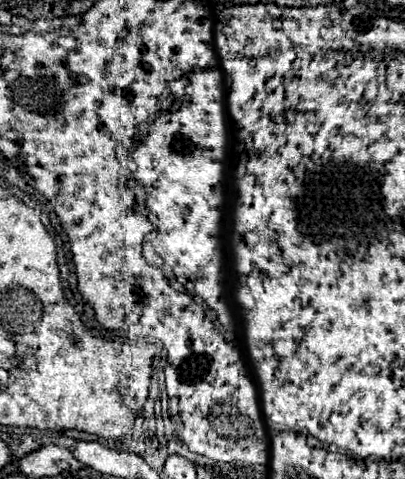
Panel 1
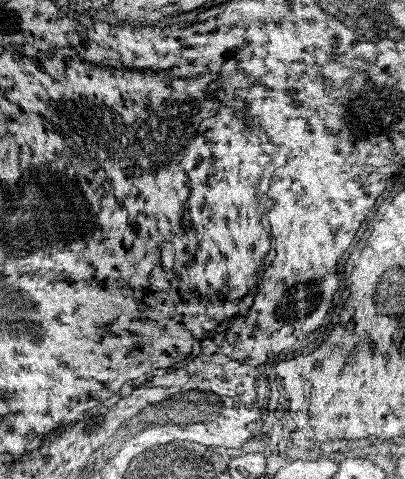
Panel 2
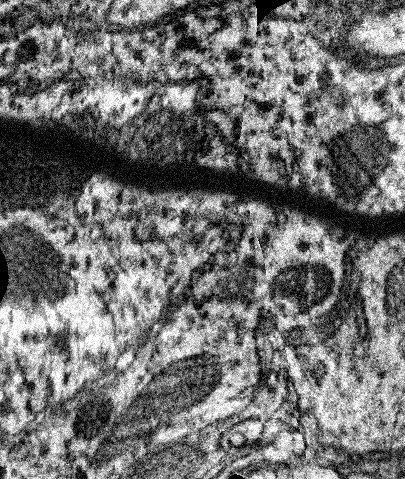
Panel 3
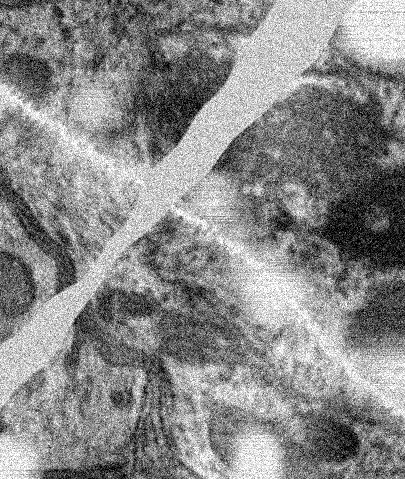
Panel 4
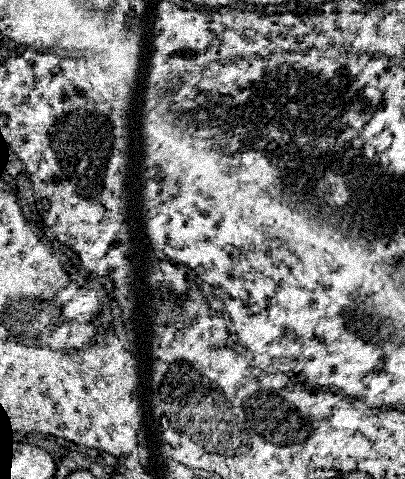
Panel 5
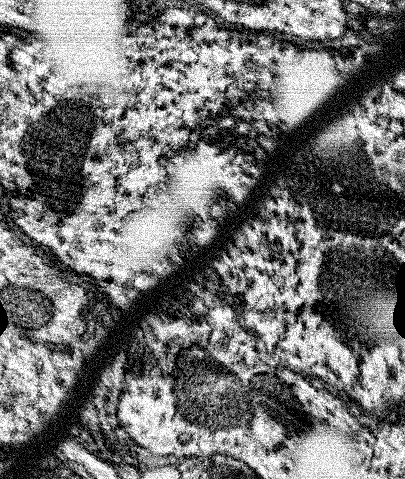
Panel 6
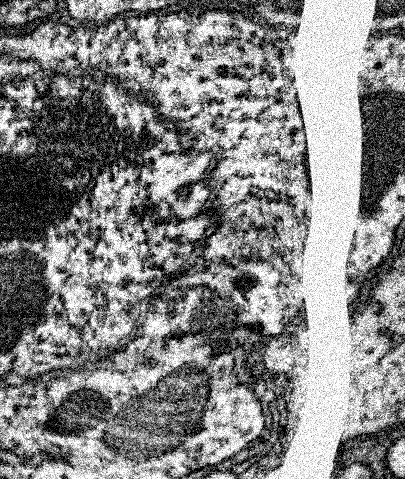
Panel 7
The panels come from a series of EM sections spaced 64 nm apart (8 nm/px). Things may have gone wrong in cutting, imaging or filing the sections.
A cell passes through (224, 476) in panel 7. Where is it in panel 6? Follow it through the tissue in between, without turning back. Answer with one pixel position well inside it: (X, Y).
(163, 477)

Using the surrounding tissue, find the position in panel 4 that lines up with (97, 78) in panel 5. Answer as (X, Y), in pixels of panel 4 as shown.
(39, 26)

